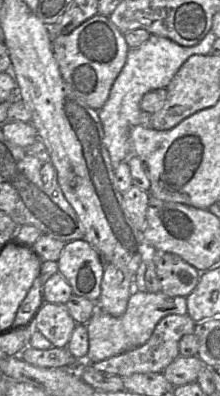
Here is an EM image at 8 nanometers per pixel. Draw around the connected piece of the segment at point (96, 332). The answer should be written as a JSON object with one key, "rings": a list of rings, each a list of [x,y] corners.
{"rings":[[[133,290],[125,313],[114,317],[97,309],[86,324],[89,339],[89,350],[85,361],[93,364],[120,355],[144,345],[153,334],[161,319],[168,315],[187,314],[187,300],[183,296],[169,296],[162,291],[150,293]]]}

